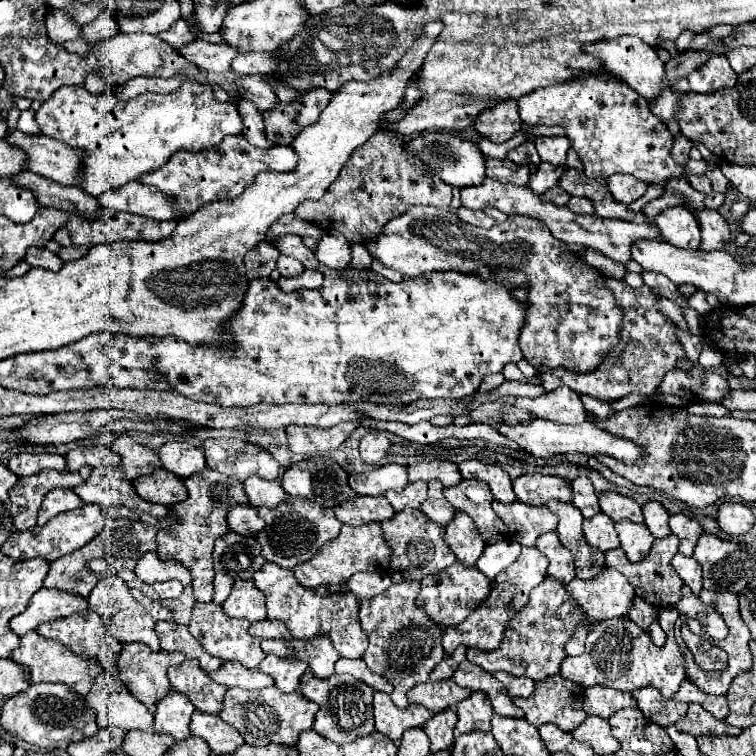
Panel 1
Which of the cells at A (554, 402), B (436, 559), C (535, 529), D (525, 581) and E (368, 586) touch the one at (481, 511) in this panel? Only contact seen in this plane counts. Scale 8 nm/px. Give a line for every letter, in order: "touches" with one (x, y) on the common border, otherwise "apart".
A: apart
B: apart
C: touches (500, 518)
D: apart
E: apart

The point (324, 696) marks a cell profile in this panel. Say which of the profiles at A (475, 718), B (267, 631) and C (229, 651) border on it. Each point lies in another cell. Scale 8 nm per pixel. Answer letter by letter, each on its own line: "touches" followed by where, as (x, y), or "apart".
A: apart
B: apart
C: apart

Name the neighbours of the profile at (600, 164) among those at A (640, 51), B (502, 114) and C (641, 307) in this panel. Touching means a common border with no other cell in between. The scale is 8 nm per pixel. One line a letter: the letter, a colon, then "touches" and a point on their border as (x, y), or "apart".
A: touches (628, 85)
B: touches (518, 112)
C: apart

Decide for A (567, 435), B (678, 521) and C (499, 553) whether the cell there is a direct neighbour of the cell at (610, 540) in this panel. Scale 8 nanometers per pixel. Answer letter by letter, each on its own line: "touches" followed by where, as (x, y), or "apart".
A: apart
B: apart
C: apart

